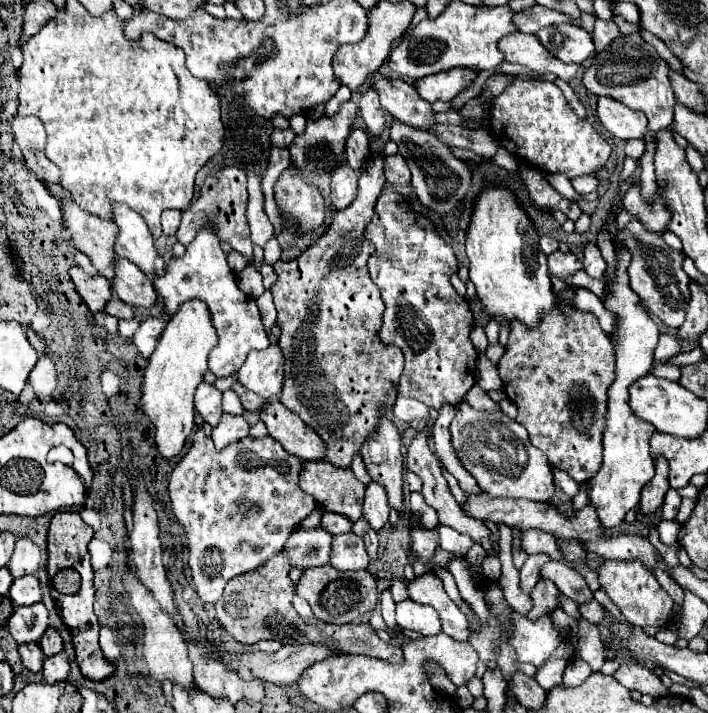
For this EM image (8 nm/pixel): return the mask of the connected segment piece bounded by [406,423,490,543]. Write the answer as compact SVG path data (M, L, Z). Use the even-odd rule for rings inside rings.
M426 423L424 429L420 429L420 431L416 433L412 445L408 447L408 463L406 463L408 469L410 469L412 473L416 473L416 475L422 479L422 483L424 483L424 487L422 487L422 495L424 495L426 503L432 505L432 507L436 509L438 519L440 519L442 525L448 525L448 527L456 529L458 533L470 535L476 543L480 543L480 539L484 539L484 537L490 539L490 529L488 529L482 521L478 521L478 519L474 519L474 517L466 517L466 515L462 513L462 509L458 507L456 499L450 495L448 483L446 483L446 479L444 479L444 475L442 475L440 461L438 461L438 457L432 453L432 449L428 447L428 439L430 439L430 437L432 437L432 429L430 429L430 423Z

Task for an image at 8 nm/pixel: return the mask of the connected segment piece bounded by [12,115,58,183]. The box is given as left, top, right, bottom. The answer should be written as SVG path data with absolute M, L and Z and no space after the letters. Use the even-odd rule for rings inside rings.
M14 117L12 119L12 137L20 145L26 165L36 173L40 181L58 183L58 167L46 157L46 131L44 123L36 117Z

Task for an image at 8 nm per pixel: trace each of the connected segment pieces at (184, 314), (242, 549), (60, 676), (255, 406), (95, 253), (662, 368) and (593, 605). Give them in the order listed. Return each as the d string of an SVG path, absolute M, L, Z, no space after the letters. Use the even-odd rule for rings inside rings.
M198 299L186 301L170 319L164 337L160 337L154 355L146 365L140 407L154 429L156 451L162 459L176 457L194 429L194 391L202 381L202 375L208 371L208 353L216 345L216 339L218 335L206 303Z
M196 429L192 445L186 457L176 465L170 475L168 491L172 501L172 513L186 533L188 547L188 569L192 573L192 581L200 601L216 603L224 591L224 585L242 573L254 571L262 567L268 559L272 559L286 543L292 533L292 527L298 525L304 517L308 517L316 509L316 501L298 487L298 475L302 469L302 459L288 455L278 441L272 437L252 439L246 437L238 443L228 445L224 451L216 451L210 437L206 437L200 429ZM238 499L252 501L258 509L250 515L238 513Z
M64 653L52 655L48 659L44 659L44 667L42 667L42 677L46 683L58 683L58 681L66 681L70 673L70 665Z
M248 391L248 393L240 395L240 403L246 411L258 411L266 403L266 399L262 399L260 395L254 395L252 391Z
M62 199L60 207L64 229L70 233L70 243L92 261L98 273L110 271L116 259L114 239L118 227L112 221L82 211L72 199Z
M658 365L652 373L656 377L664 377L664 379L670 379L670 381L678 381L680 379L680 369L674 367L674 365Z
M596 599L578 605L578 609L580 609L580 613L582 613L582 619L586 619L586 621L590 621L590 623L600 623L600 621L604 619L604 615L606 615L604 607L602 607Z

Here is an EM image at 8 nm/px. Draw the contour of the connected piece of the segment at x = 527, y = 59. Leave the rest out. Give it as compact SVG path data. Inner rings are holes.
M510 33L498 41L498 49L504 53L506 61L520 63L538 75L550 73L558 79L570 81L580 69L580 65L574 65L574 63L566 65L566 63L554 59L554 55L550 55L542 47L542 43L538 41L536 35Z

